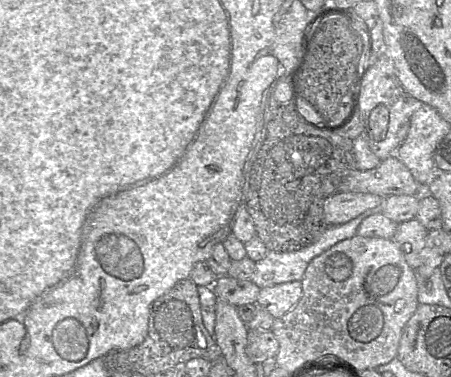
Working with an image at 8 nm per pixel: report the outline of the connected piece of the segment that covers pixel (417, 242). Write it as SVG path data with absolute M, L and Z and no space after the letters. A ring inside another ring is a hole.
M415 218L398 224L393 240L413 270L420 266L420 252L424 247L428 231Z

